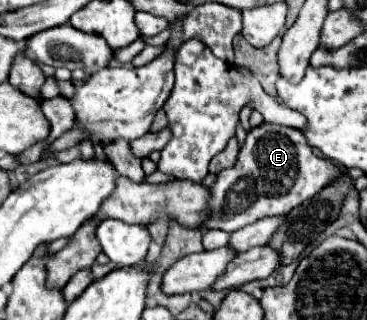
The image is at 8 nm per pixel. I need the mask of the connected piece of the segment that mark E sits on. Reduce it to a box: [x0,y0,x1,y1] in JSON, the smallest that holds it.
[198,124,340,232]

